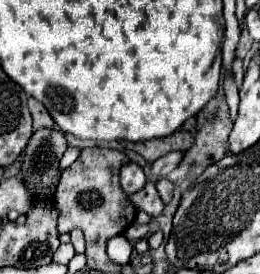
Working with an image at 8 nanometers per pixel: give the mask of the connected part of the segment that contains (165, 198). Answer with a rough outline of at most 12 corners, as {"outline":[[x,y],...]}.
{"outline":[[166,178],[156,182],[156,190],[162,202],[168,204],[174,190]]}

